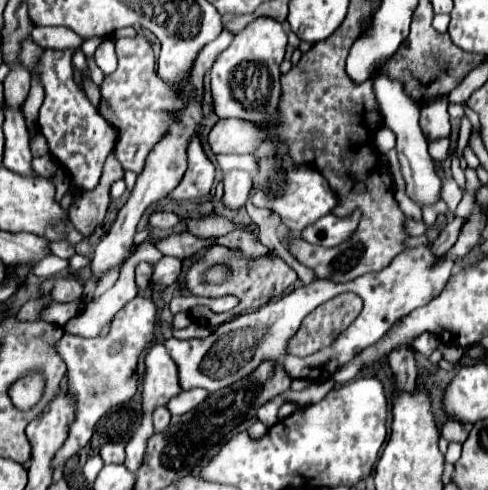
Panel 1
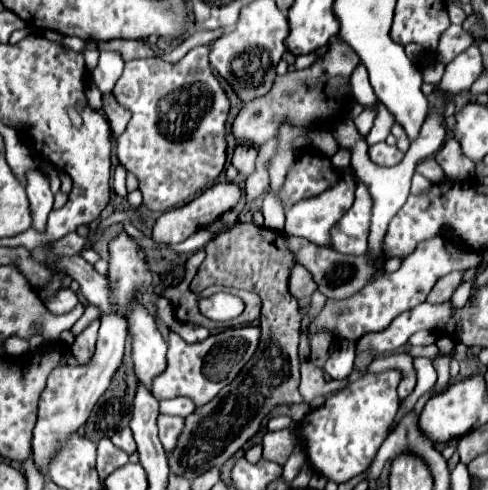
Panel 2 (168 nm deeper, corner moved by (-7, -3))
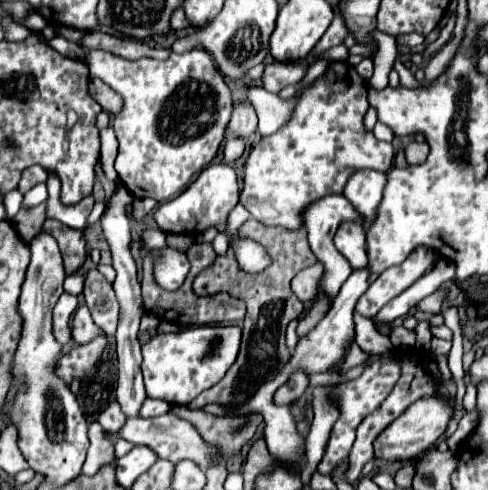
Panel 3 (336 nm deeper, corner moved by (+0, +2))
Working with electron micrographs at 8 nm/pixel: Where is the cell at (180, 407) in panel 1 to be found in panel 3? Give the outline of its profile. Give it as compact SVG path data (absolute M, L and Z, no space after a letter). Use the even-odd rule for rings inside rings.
M147 398L143 408L141 408L141 418L151 418L151 416L161 416L161 414L167 414L171 412L171 404L169 402L161 402L161 400L155 400L155 398Z

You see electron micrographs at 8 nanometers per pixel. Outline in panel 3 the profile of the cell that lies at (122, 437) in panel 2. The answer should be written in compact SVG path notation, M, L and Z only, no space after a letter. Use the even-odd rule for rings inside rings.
M113 402L109 404L101 414L99 414L99 424L103 426L105 432L109 432L111 436L117 436L117 430L121 430L121 426L125 424L125 414L121 412L119 404Z

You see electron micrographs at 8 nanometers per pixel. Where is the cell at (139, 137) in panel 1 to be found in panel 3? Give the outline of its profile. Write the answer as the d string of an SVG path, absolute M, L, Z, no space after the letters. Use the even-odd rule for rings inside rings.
M193 48L183 54L171 52L165 62L153 58L127 60L107 50L89 50L85 56L85 64L89 66L91 76L101 78L125 100L123 110L113 118L113 130L119 140L119 156L115 160L115 170L123 186L135 198L149 196L157 202L171 200L181 194L187 184L215 158L233 110L231 90L225 84L221 72L215 68L213 58L201 48Z

